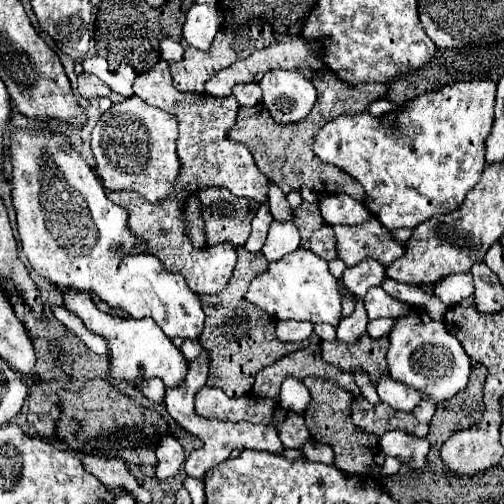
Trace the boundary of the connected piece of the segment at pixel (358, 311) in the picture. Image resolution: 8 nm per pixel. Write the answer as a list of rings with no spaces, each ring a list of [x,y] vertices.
[[[357,300],[355,312],[337,326],[337,340],[345,342],[345,344],[357,344],[359,336],[363,336],[363,332],[367,328],[367,322],[369,320],[367,320],[367,312],[363,308],[363,302]]]

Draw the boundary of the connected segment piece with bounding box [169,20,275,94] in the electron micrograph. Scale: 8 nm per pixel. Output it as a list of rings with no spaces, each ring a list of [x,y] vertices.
[[[253,20],[249,26],[243,26],[241,30],[231,30],[231,28],[227,28],[223,24],[209,50],[201,52],[201,50],[195,50],[195,48],[189,46],[179,62],[169,62],[169,70],[171,70],[171,76],[173,76],[173,86],[179,92],[197,92],[197,94],[201,94],[205,90],[203,88],[205,82],[211,76],[215,76],[221,68],[227,68],[229,64],[233,64],[237,60],[243,60],[243,58],[251,56],[255,50],[261,50],[261,48],[265,48],[265,46],[269,46],[273,42],[275,42],[273,28],[267,22]]]

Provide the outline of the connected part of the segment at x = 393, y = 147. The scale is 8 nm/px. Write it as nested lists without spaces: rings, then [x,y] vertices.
[[[491,80],[457,82],[417,96],[409,108],[379,118],[373,114],[337,116],[319,130],[313,148],[321,162],[331,162],[361,182],[365,188],[365,208],[385,228],[415,228],[435,214],[447,214],[459,208],[465,194],[479,182],[485,168],[485,138],[493,124],[493,104],[495,84]]]

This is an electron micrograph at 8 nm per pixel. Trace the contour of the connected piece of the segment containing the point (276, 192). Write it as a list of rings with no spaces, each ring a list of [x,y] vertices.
[[[269,180],[269,208],[271,208],[271,214],[273,218],[277,220],[291,220],[291,214],[293,210],[289,208],[289,202],[285,200],[285,194],[281,192],[279,186],[273,184],[273,180]]]

